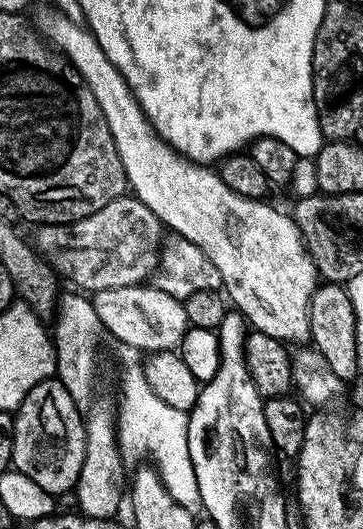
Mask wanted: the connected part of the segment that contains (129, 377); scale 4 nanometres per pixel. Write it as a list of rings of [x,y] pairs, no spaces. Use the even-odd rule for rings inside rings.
[[[130,361],[122,369],[122,398],[119,396],[116,401],[118,407],[118,450],[122,452],[122,460],[127,463],[138,461],[141,457],[151,457],[153,468],[157,469],[168,495],[180,503],[180,507],[191,511],[202,509],[200,499],[200,483],[196,483],[196,471],[192,467],[192,455],[188,455],[188,423],[190,422],[189,412],[176,410],[168,406],[149,386],[145,378],[143,362]]]

